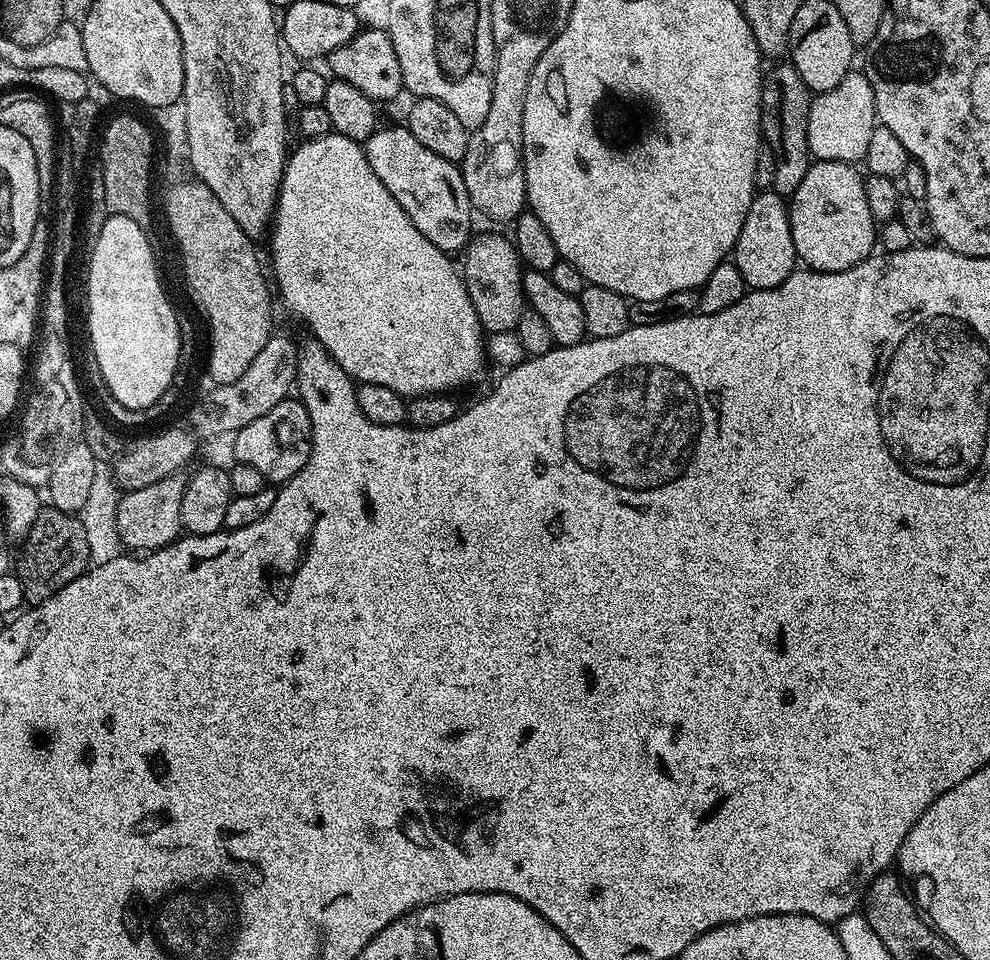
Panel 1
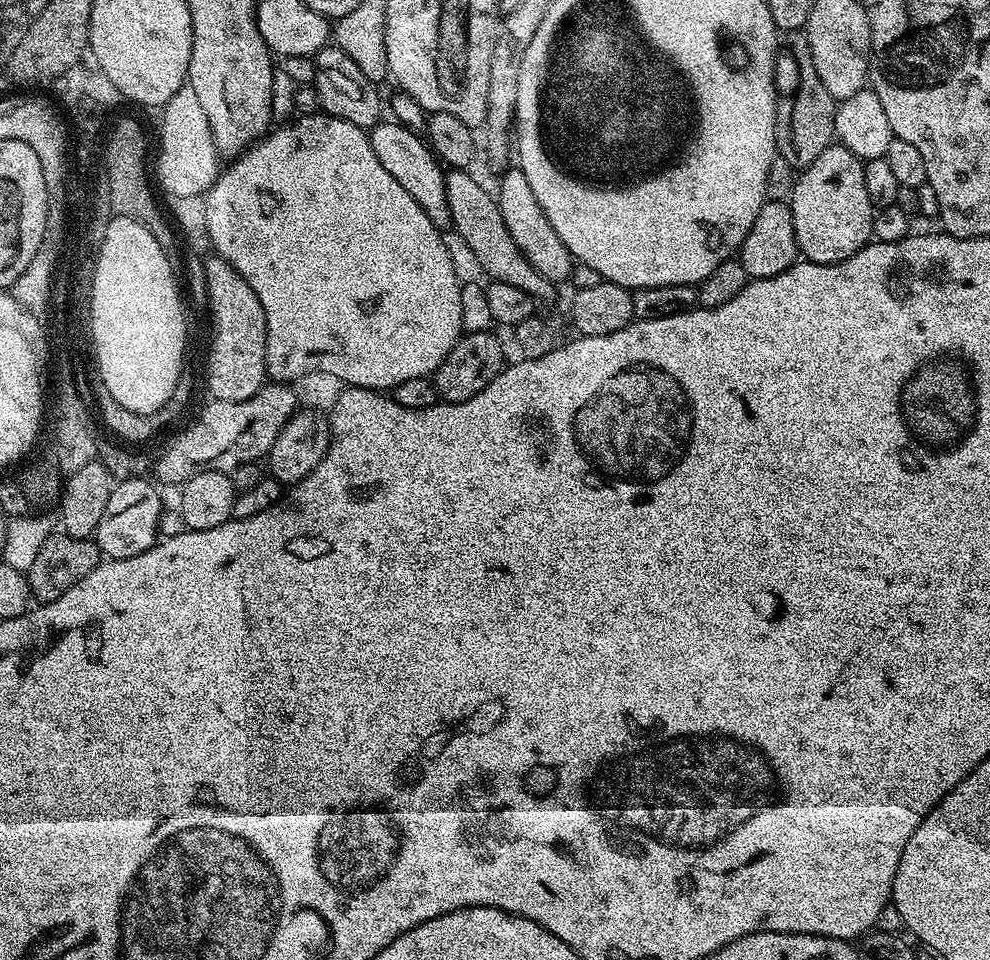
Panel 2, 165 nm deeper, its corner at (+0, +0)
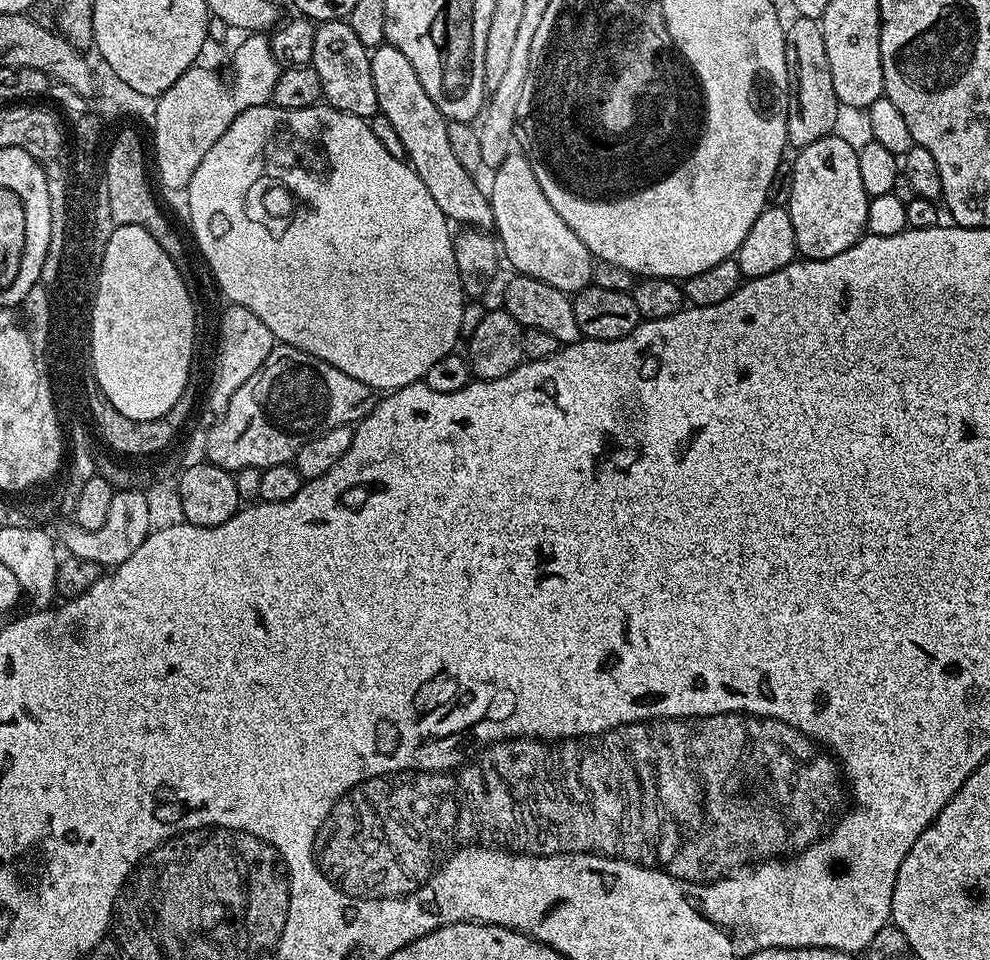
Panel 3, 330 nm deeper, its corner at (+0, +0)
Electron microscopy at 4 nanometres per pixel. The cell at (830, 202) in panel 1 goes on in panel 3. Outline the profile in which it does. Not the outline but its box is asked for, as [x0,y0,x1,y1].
[787,134,870,260]

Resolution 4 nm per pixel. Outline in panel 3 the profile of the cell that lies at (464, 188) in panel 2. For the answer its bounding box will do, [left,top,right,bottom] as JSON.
[370,42,494,230]

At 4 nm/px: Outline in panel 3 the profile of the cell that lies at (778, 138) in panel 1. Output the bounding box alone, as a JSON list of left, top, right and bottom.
[784,15,842,150]

